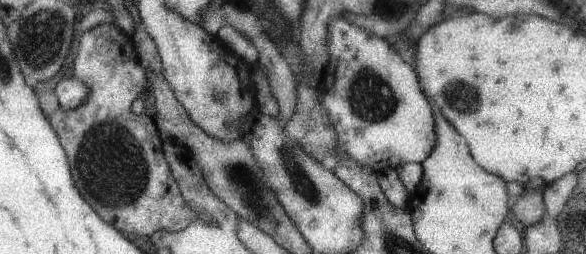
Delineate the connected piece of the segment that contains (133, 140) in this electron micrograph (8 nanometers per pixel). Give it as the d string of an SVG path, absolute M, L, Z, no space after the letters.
M106 23L88 30L79 38L79 48L73 65L75 76L92 88L90 98L88 102L72 110L66 110L59 104L49 119L63 142L64 150L67 150L68 160L72 162L76 186L80 186L84 198L88 198L88 202L96 206L96 212L104 214L104 218L108 218L108 222L112 222L116 230L136 236L151 237L159 230L179 231L198 218L216 224L216 220L206 210L198 214L184 198L165 154L164 140L160 136L156 117L137 115L132 110L133 101L143 96L149 87L149 73L140 64L132 38L124 34L115 23Z

